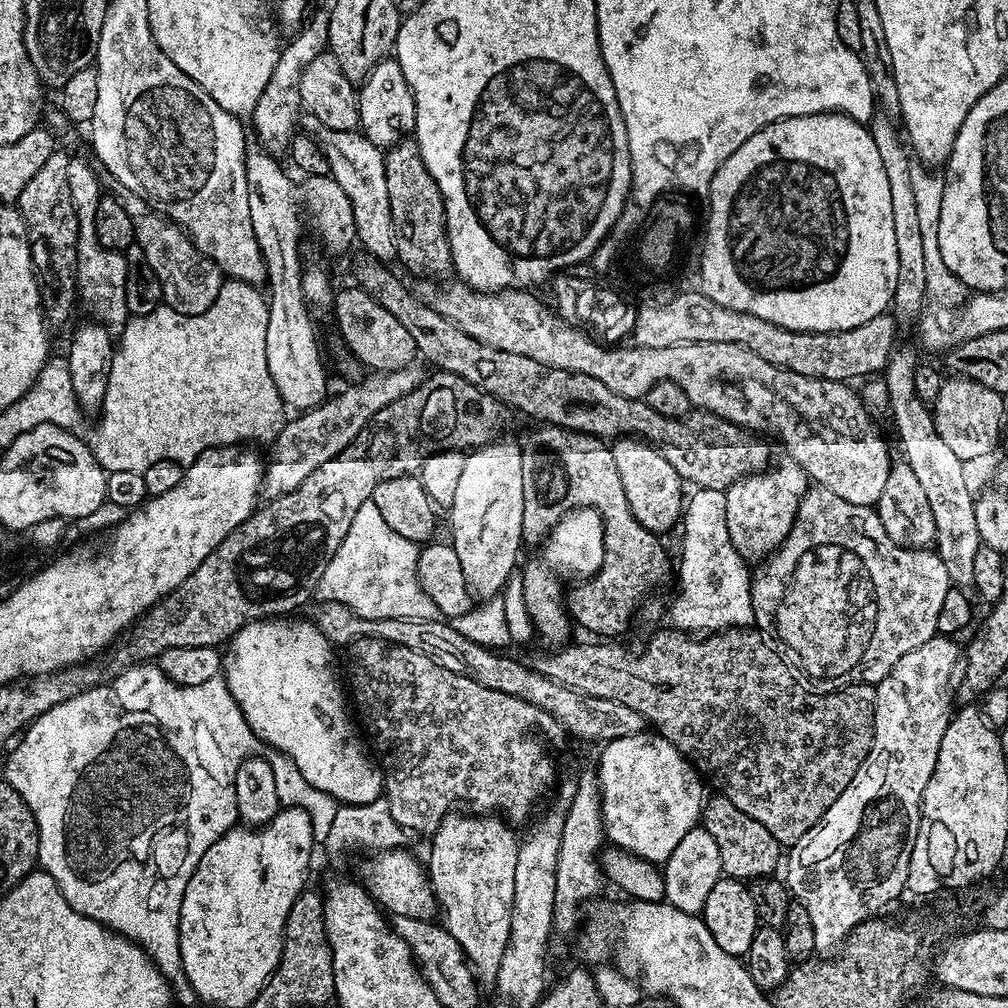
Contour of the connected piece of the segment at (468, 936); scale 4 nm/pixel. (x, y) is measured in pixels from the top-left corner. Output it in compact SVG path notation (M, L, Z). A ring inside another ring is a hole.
M453 810L431 833L432 849L428 852L426 871L432 882L432 890L436 893L439 911L444 912L442 926L462 946L468 963L481 977L495 977L500 969L502 956L510 938L512 922L512 903L514 902L514 866L518 862L520 845L518 837L512 833L513 825L507 819L496 814L471 814L459 816L459 811Z

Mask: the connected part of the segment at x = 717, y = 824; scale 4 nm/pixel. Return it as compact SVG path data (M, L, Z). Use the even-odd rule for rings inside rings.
M709 795L704 801L702 826L710 838L718 842L723 875L745 882L771 877L775 873L772 871L782 864L781 844L776 841L774 834L770 834L770 830L766 830L766 826L762 826L762 822L754 822L750 814L742 814L742 810L738 810L728 796L715 795Z

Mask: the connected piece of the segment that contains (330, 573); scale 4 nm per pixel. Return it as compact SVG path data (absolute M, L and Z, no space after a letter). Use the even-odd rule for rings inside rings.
M370 499L358 506L342 546L330 558L330 566L322 573L315 590L324 602L338 602L346 606L355 616L367 620L382 618L414 618L415 620L435 620L438 613L430 594L422 590L418 582L418 558L421 545L402 538L382 519L378 506Z

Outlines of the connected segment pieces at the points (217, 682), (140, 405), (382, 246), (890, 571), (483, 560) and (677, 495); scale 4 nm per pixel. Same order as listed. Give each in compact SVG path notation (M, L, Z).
M155 663L134 664L119 676L96 688L88 688L84 692L79 692L74 698L54 706L54 710L32 721L24 729L19 740L20 745L16 749L13 747L7 753L9 754L8 761L4 764L2 776L10 786L14 786L14 790L18 790L18 794L22 794L26 806L30 806L34 814L40 839L39 867L49 872L54 882L58 882L58 890L62 890L66 902L70 902L70 906L74 906L78 914L86 918L94 918L105 928L119 932L127 940L139 944L144 953L156 963L160 973L168 980L175 1003L197 1003L197 994L190 986L182 966L182 950L180 949L182 894L186 894L190 874L194 874L198 862L202 862L202 854L206 854L206 850L210 850L210 846L214 846L214 842L218 842L222 834L237 827L236 775L240 764L247 760L250 754L255 753L258 747L256 736L250 730L242 710L234 702L227 683L217 678L210 682L202 682L202 686L178 686L170 682L170 678L166 678L166 674L162 674L162 670Z
M235 278L225 279L223 286L218 290L218 298L214 298L214 306L210 306L210 310L206 310L202 314L194 314L193 316L187 316L186 314L178 314L178 310L169 308L167 306L161 306L150 310L150 314L142 314L141 316L132 316L124 321L122 327L119 329L118 336L120 335L124 339L124 344L117 343L115 345L115 352L112 356L112 365L110 366L109 381L106 385L106 394L104 404L101 406L98 413L98 419L100 421L96 424L96 429L92 432L92 437L87 437L86 443L91 448L94 458L98 463L102 465L104 471L107 473L117 472L118 470L134 470L135 472L146 471L150 466L154 466L154 462L162 462L163 460L169 460L170 462L178 462L185 466L193 464L198 458L198 454L202 454L207 448L227 448L229 446L240 446L245 442L252 442L248 440L265 440L265 442L271 442L276 439L276 435L284 429L286 423L286 405L284 399L278 394L278 390L274 386L274 378L270 378L270 366L266 366L266 326L268 325L268 309L270 307L269 301L264 301L264 296L260 293L261 289L254 284L248 284L245 280L237 280Z
M305 115L303 131L320 144L326 162L330 162L330 178L342 186L346 198L350 198L350 210L354 210L354 226L359 247L364 247L369 257L381 262L396 260L394 246L394 222L390 218L390 193L386 190L386 166L384 152L359 131L330 130L318 118Z
M813 483L804 491L788 537L791 540L842 540L848 550L856 552L854 558L858 558L868 578L876 584L880 610L874 620L868 652L854 672L852 684L879 684L902 654L910 654L910 650L937 635L938 614L950 587L946 566L942 566L942 558L935 550L904 548L894 543L890 534L886 534L886 526L882 526L875 507L854 506L854 502L846 502L846 498L838 498L834 490Z
M504 439L484 444L465 455L462 475L458 477L458 487L450 505L450 543L454 554L458 554L458 562L462 562L462 578L466 578L469 592L480 602L505 591L503 588L516 568L524 539L521 445Z
M621 438L611 445L614 454L614 466L618 466L618 474L622 478L622 490L626 490L626 502L630 502L630 510L646 530L657 534L665 534L672 527L681 523L686 503L685 481L681 480L678 470L658 454L644 440Z

